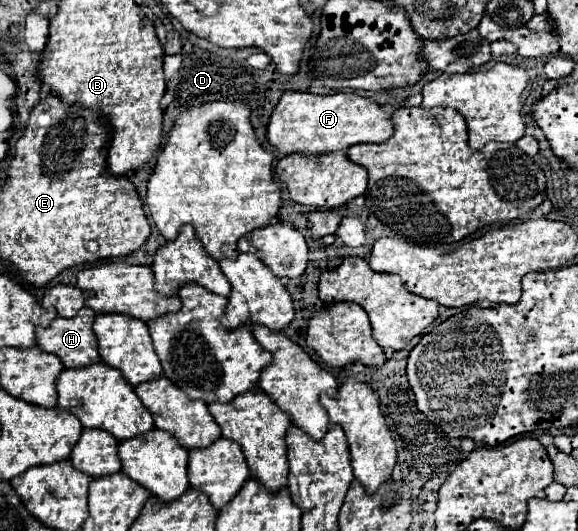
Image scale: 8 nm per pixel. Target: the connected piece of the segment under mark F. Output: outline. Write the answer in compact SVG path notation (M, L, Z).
M285 91L267 125L267 141L283 155L325 155L345 151L357 143L383 143L391 137L391 133L391 115L383 113L375 101L355 93L313 95Z

